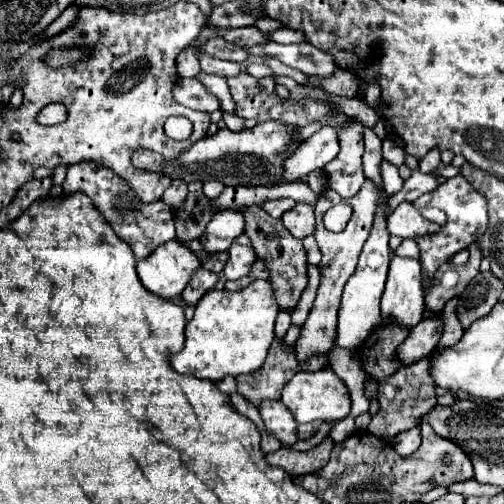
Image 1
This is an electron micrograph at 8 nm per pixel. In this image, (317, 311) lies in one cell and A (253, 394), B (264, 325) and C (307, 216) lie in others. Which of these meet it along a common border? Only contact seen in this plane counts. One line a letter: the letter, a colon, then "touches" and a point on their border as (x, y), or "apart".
A: touches (298, 359)
B: apart
C: touches (314, 220)

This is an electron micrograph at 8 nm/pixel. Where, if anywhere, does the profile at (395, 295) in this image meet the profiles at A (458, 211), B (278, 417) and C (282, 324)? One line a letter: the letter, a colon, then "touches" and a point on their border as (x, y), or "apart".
A: touches (420, 263)
B: apart
C: apart

